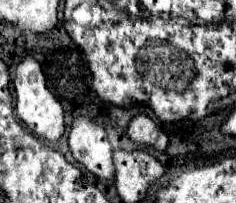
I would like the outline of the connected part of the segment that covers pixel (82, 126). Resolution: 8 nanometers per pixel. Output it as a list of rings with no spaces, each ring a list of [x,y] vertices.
[[[86,117],[74,119],[70,127],[68,143],[76,163],[84,165],[98,179],[106,179],[114,183],[112,149],[106,139],[106,131],[98,123]]]

